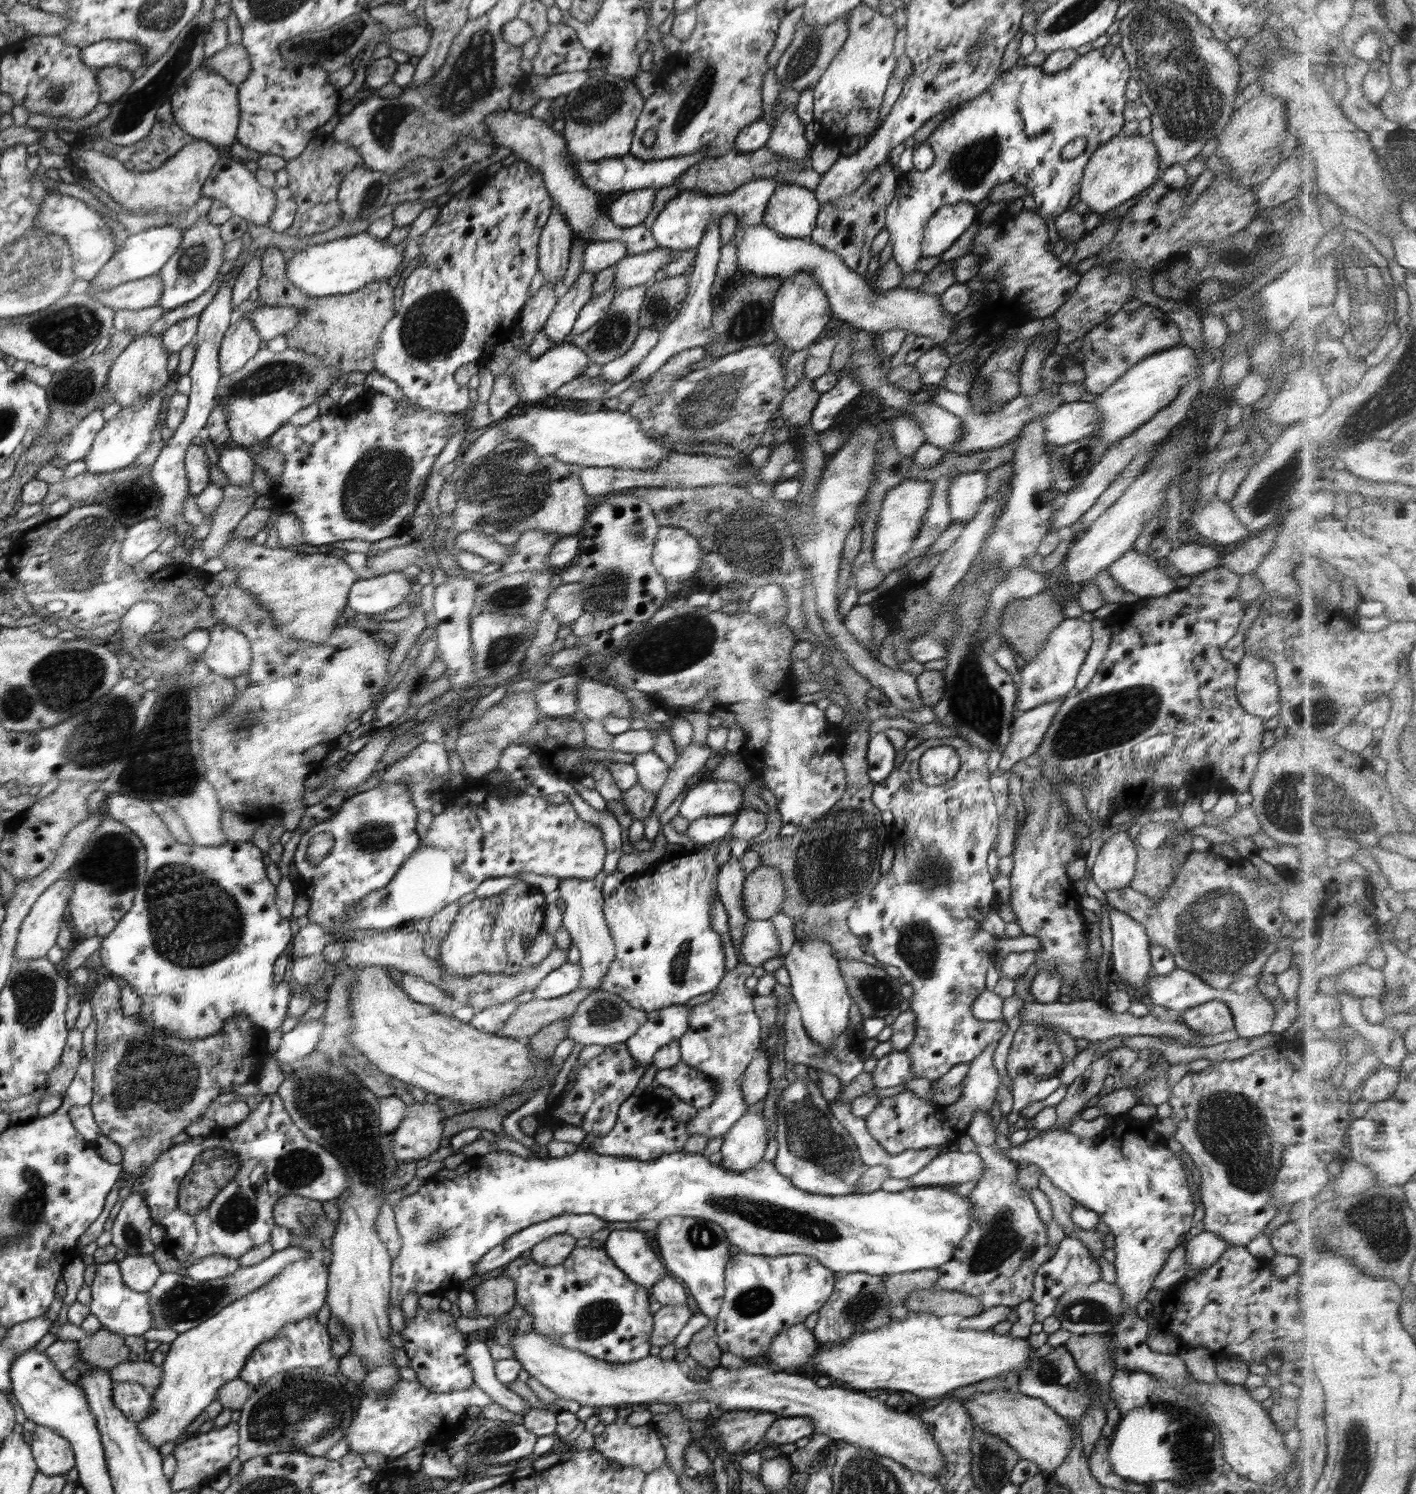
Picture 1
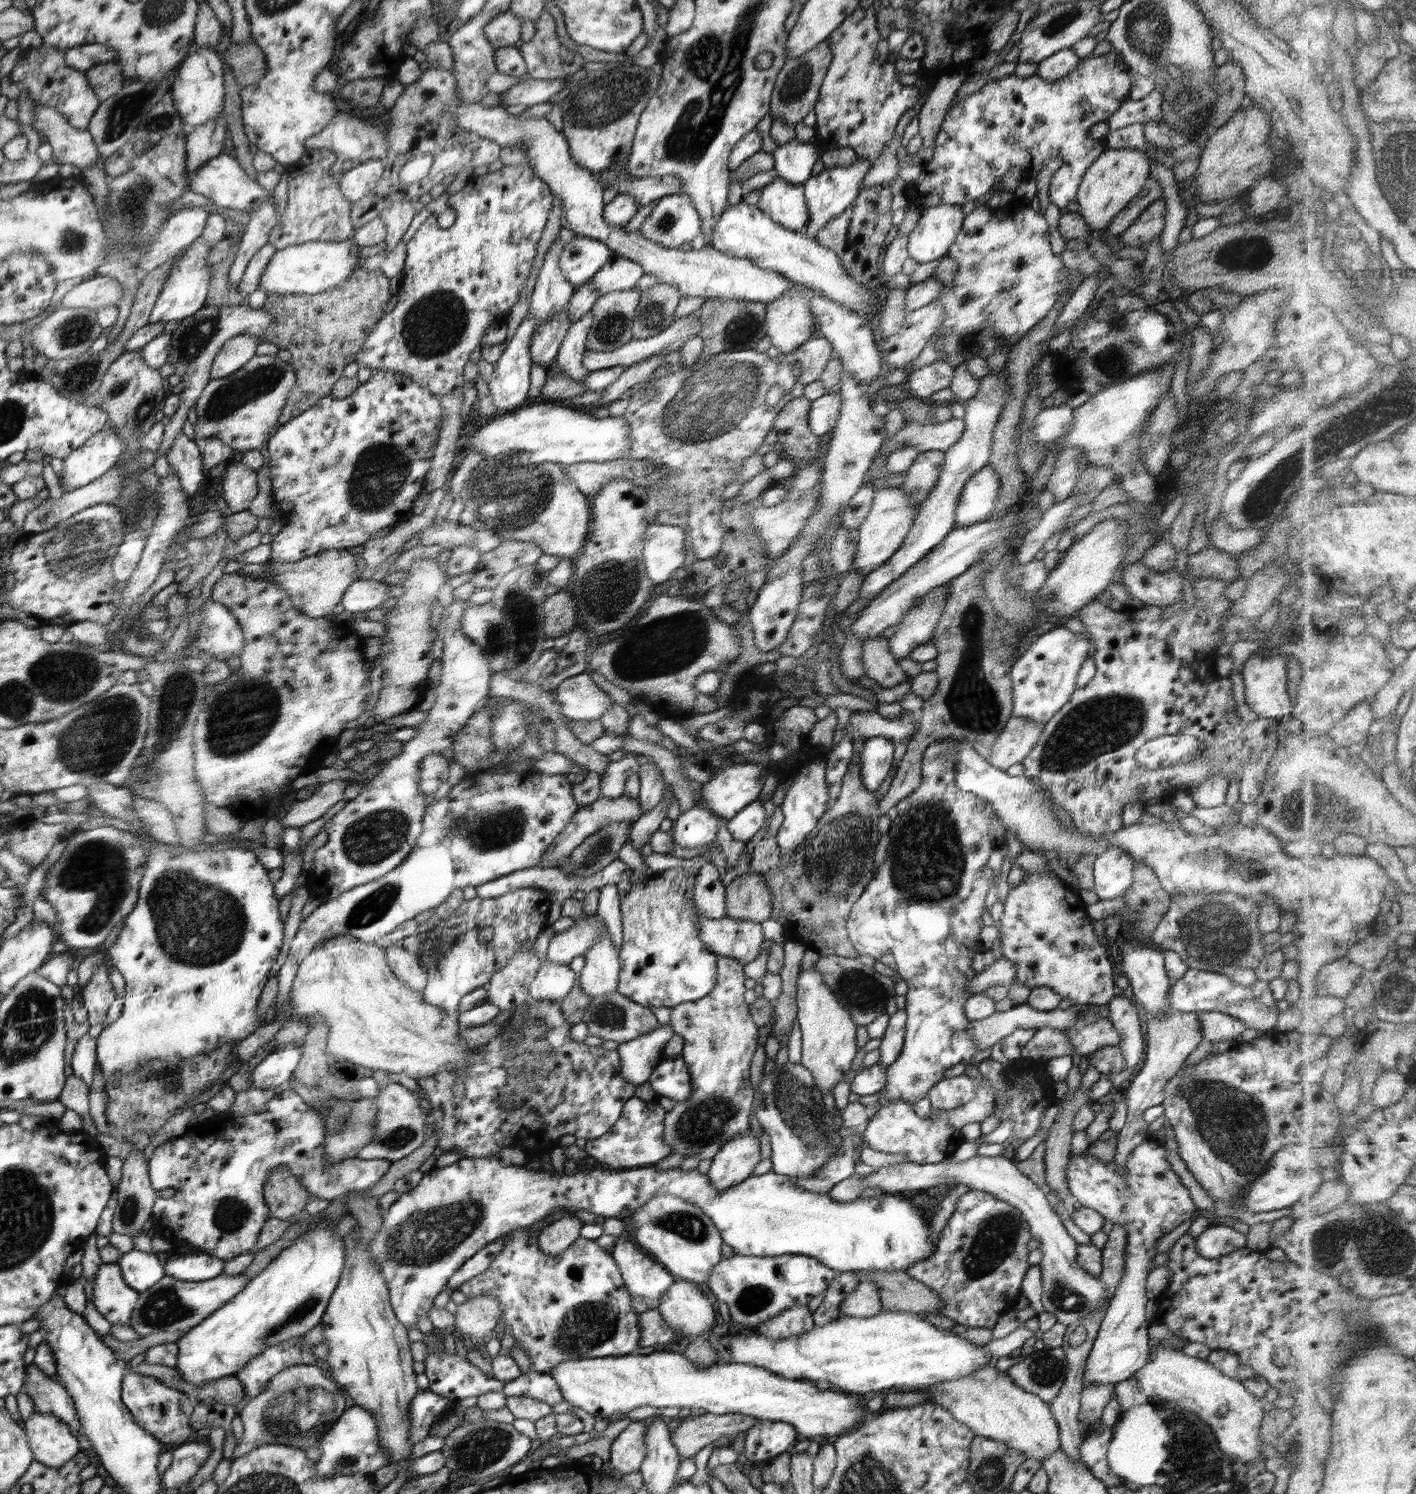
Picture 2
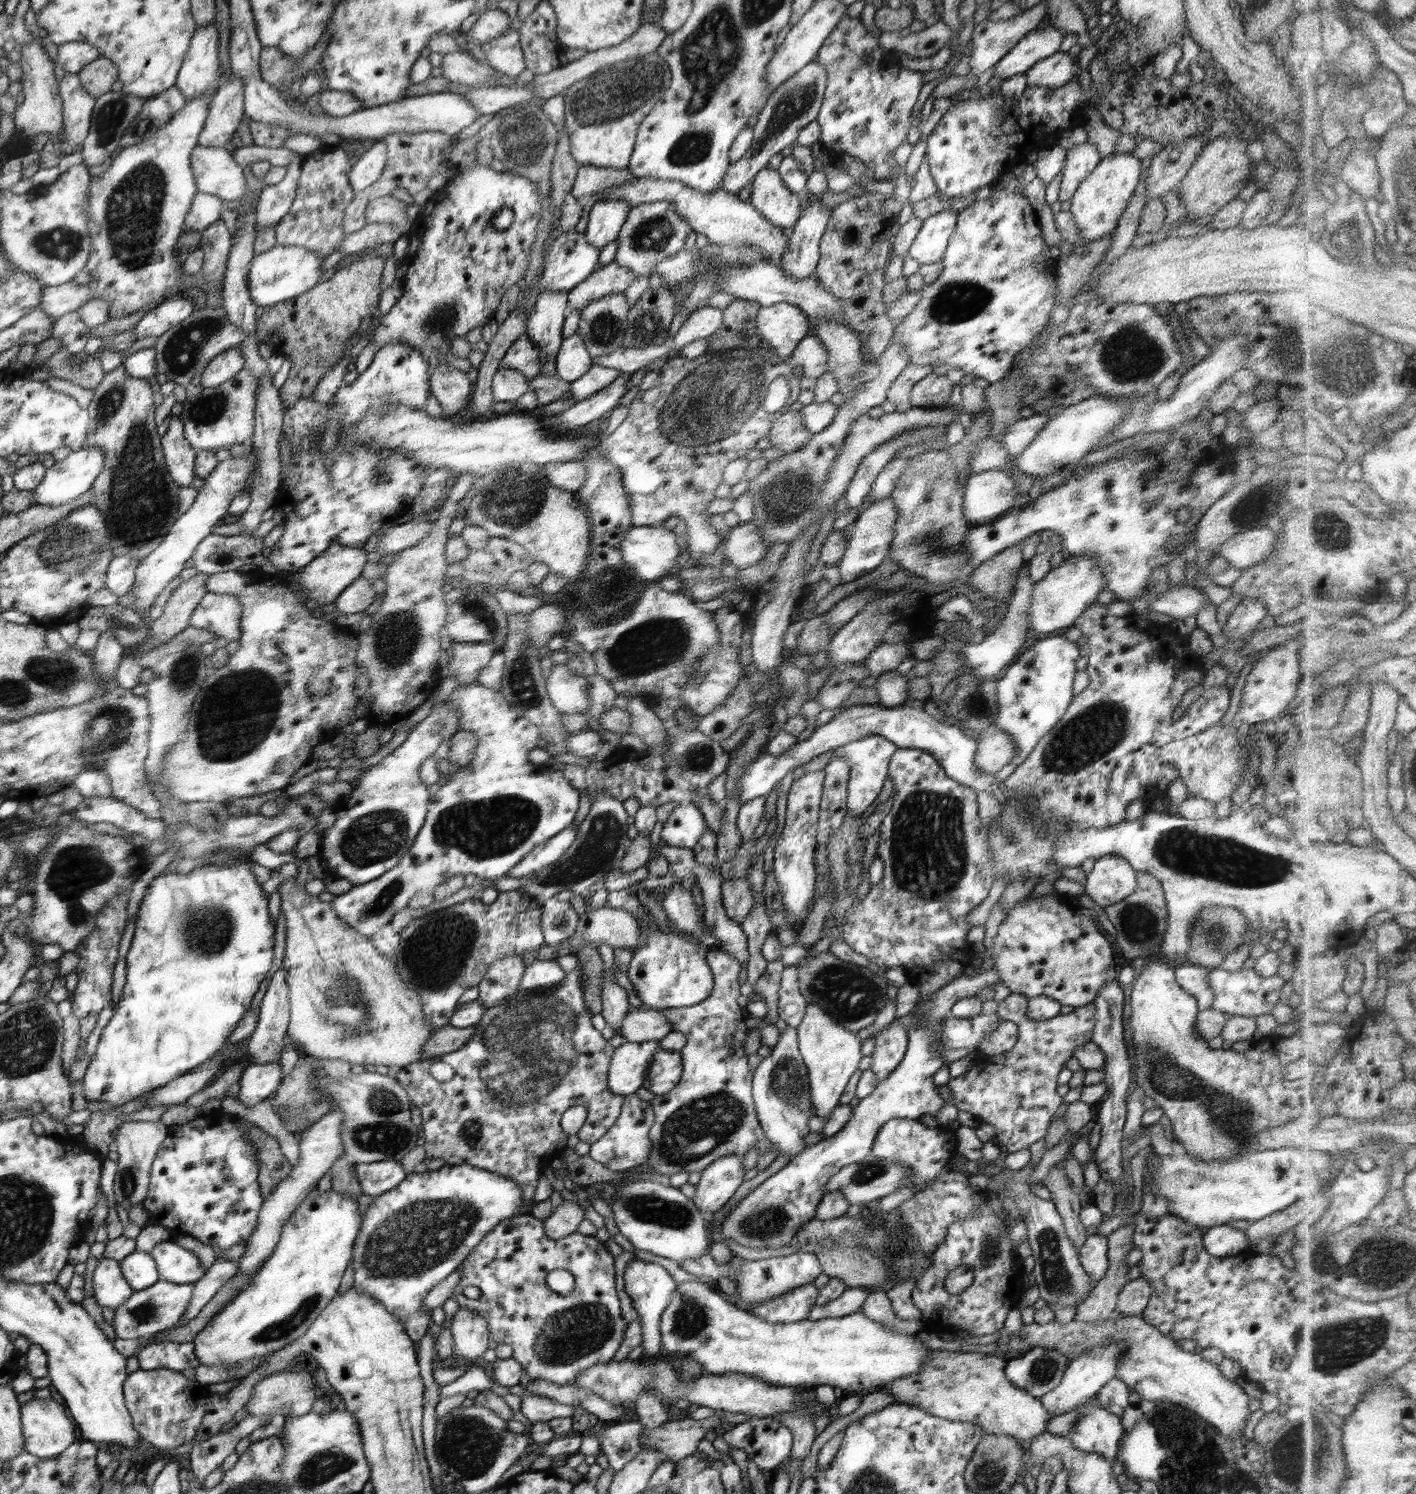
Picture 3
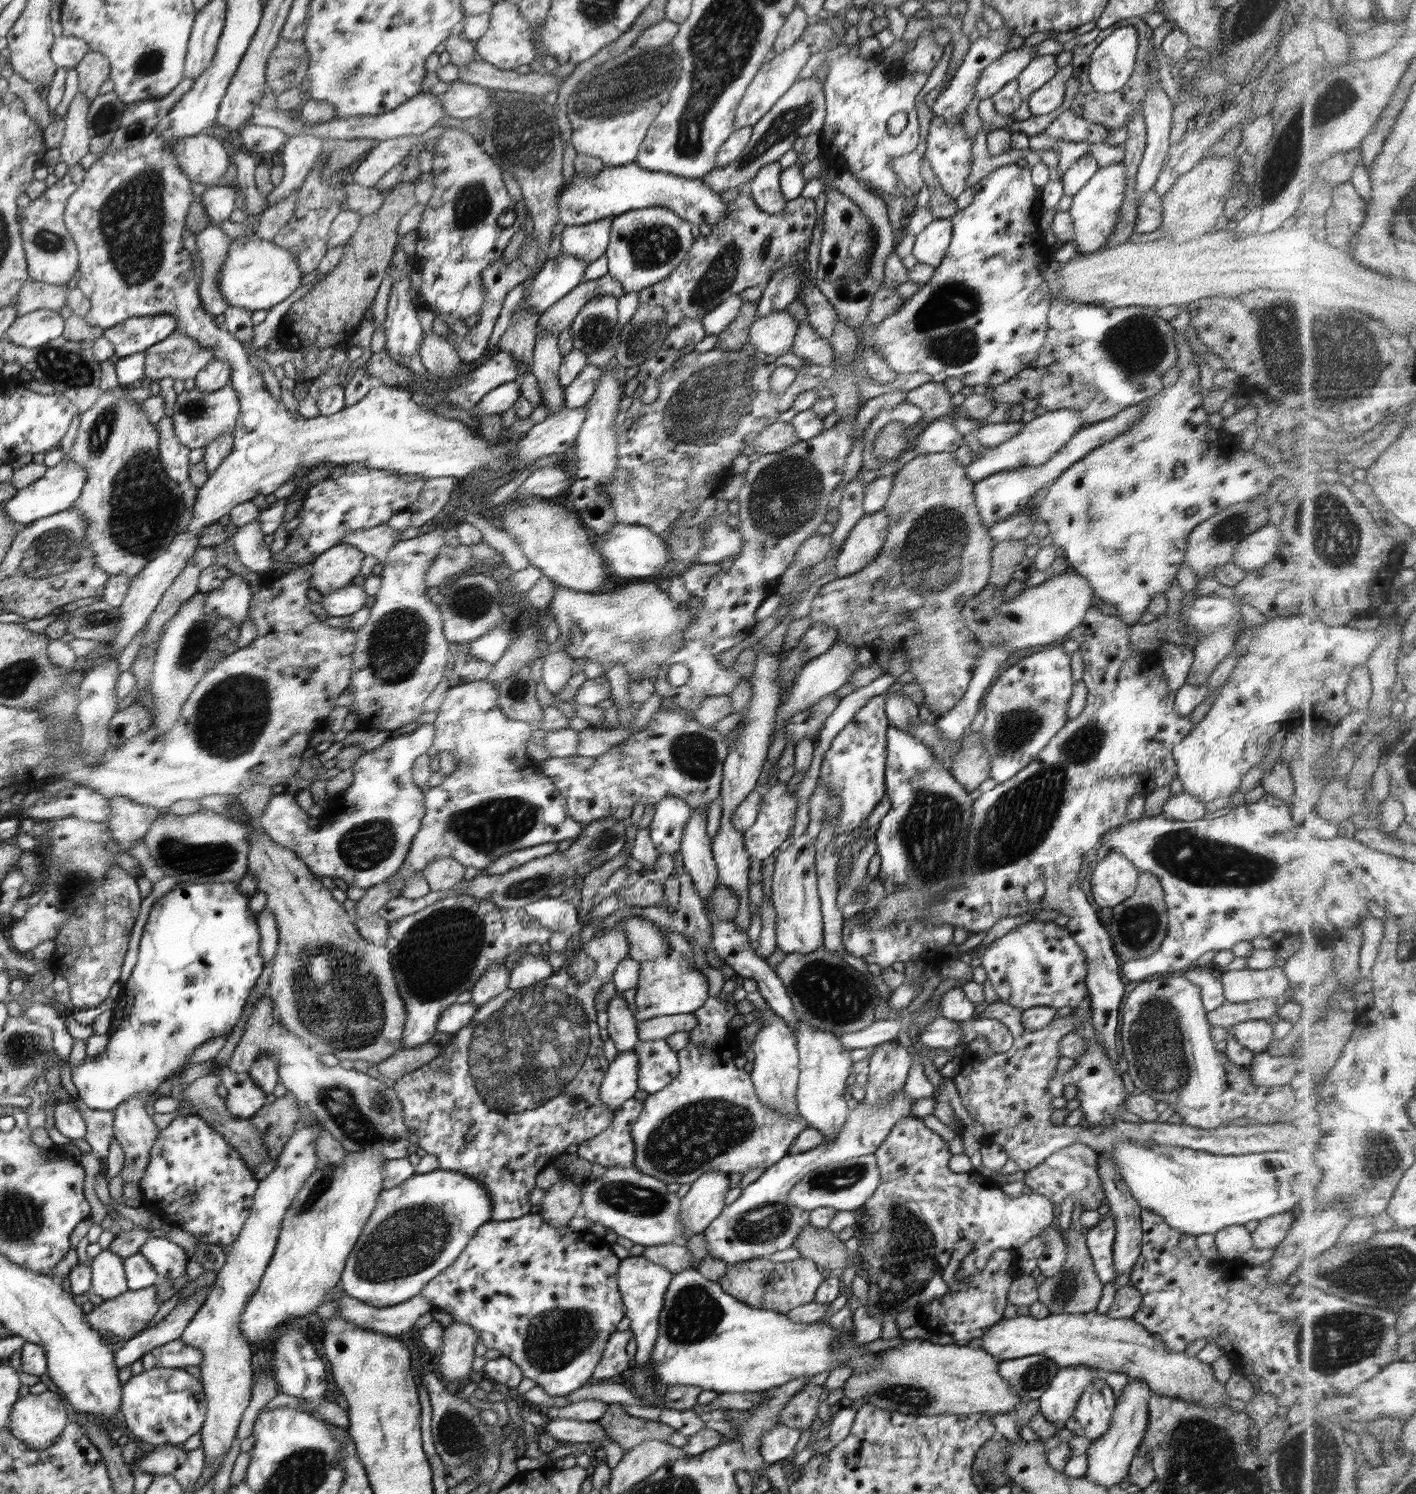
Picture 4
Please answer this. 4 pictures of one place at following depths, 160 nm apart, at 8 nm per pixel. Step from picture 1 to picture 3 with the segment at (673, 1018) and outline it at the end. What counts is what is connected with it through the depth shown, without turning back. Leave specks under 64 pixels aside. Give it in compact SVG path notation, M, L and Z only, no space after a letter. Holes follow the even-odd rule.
M659 1041L623 1042L611 1055L608 1086L616 1094L628 1096L642 1088Z

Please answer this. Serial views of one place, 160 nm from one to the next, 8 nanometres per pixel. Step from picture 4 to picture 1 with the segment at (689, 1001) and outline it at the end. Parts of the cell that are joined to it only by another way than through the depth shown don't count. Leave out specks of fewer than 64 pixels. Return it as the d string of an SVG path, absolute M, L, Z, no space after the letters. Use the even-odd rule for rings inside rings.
M714 849L699 853L696 850L681 857L662 858L646 871L624 878L610 896L604 896L604 921L612 933L616 956L601 978L599 989L623 998L634 1009L646 1013L670 1006L686 1005L694 996L715 992L725 972L722 936L712 928L710 903L717 892L716 879L720 873Z

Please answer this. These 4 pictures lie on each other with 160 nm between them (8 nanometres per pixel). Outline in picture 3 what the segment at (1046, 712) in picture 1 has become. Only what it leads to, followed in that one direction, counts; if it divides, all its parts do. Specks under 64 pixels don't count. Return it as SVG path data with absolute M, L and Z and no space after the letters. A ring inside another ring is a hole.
M996 725L979 732L975 763L980 771L995 774L1017 755L1013 738Z

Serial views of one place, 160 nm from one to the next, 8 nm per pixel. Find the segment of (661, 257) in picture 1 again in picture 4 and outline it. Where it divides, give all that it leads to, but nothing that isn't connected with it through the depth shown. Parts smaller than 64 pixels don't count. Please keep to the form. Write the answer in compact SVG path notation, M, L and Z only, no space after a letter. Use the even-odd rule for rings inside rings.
M610 273L602 278L582 281L576 285L564 298L541 312L538 319L537 332L552 331L555 335L570 328L576 315L591 299L601 294L610 294L620 298L625 293L622 283L618 282Z

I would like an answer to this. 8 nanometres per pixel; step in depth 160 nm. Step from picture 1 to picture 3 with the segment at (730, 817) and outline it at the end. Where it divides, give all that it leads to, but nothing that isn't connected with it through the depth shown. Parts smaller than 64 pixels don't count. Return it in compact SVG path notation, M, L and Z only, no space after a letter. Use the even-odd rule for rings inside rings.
M691 802L681 803L664 823L661 840L667 845L693 849L706 829L707 824L700 809Z

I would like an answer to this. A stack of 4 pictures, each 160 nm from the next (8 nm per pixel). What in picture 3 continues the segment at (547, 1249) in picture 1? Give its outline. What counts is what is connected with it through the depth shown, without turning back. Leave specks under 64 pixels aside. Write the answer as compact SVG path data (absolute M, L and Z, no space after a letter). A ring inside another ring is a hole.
M573 1199L563 1200L556 1209L543 1220L546 1236L550 1240L560 1240L577 1231L578 1225L585 1219L585 1209Z

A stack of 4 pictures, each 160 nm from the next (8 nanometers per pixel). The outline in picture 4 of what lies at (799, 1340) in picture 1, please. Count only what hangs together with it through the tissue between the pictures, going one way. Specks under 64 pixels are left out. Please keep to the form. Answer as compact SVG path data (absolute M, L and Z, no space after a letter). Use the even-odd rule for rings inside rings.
M765 1257L751 1259L740 1267L728 1265L726 1274L717 1281L726 1294L748 1306L786 1314L797 1306L814 1301L815 1292L824 1279L816 1265L807 1258L776 1263Z

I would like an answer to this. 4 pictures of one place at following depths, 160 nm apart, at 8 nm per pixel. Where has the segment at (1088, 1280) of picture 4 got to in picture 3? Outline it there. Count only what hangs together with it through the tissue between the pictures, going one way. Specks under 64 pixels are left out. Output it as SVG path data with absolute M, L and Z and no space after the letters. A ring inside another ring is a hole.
M1063 1164L1054 1165L1042 1183L1051 1192L1051 1201L1062 1217L1068 1238L1079 1249L1089 1237L1079 1217L1085 1195L1074 1190L1072 1181L1066 1177Z

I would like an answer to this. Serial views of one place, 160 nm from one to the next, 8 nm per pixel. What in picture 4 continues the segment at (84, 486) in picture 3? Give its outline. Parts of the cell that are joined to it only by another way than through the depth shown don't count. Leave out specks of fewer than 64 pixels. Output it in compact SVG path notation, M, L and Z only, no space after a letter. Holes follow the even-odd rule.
M65 458L58 466L47 468L47 473L39 481L20 489L10 500L4 502L3 510L7 512L8 518L12 522L28 526L36 520L70 509L81 496L87 481L86 470L80 464L76 464L74 460Z

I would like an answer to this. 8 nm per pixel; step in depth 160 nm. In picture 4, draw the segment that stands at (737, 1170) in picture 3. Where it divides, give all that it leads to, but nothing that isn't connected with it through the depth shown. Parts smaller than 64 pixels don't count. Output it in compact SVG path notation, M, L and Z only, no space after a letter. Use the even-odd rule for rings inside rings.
M711 1170L701 1174L691 1184L691 1189L681 1198L681 1211L679 1221L685 1226L685 1237L691 1238L693 1235L703 1232L705 1228L717 1218L725 1207L724 1200L730 1190L729 1174Z

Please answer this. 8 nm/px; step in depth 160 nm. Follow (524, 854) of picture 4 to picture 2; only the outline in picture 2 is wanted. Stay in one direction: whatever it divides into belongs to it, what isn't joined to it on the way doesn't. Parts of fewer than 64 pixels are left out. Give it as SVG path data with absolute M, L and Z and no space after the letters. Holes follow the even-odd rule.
M622 795L620 798L598 797L592 804L580 805L575 815L572 816L570 822L560 831L556 840L547 848L547 852L543 854L543 860L540 861L540 866L557 866L560 859L568 857L571 852L586 840L591 834L606 826L609 822L635 822L641 817L641 802L639 797L630 798Z

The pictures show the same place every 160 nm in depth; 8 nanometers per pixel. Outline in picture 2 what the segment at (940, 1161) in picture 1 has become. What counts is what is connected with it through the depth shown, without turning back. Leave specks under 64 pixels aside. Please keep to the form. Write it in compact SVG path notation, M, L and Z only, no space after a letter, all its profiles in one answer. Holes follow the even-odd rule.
M980 1155L959 1162L953 1161L950 1157L939 1163L926 1164L906 1160L878 1168L878 1172L861 1176L861 1179L865 1188L880 1189L888 1194L906 1190L919 1190L923 1193L932 1186L940 1186L946 1182L951 1186L964 1184L972 1191L993 1194L996 1198L1016 1207L1021 1217L1028 1222L1033 1238L1039 1240L1039 1248L1043 1254L1038 1264L1041 1268L1041 1301L1045 1311L1053 1314L1057 1322L1070 1326L1082 1320L1095 1308L1099 1308L1107 1296L1105 1284L1099 1277L1088 1274L1076 1262L1079 1244L1066 1231L1060 1216L1046 1199L1045 1188L1040 1188L1030 1178L1024 1176L1015 1160L1008 1160L1004 1156Z

